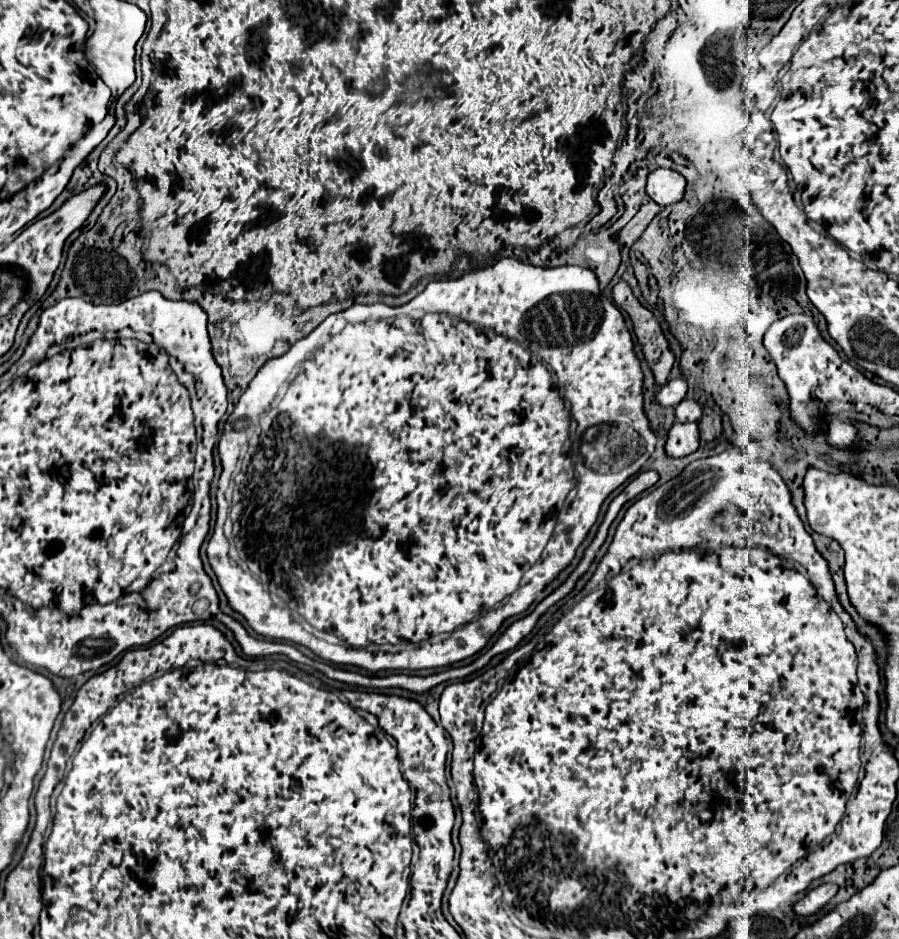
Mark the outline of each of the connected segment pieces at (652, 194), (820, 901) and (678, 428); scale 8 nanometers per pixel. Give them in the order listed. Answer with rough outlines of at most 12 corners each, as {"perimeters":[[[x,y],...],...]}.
{"perimeters":[[[672,169],[648,175],[646,193],[660,207],[682,201],[686,179]],[[836,883],[810,889],[796,905],[798,915],[822,909],[838,891]],[[676,423],[668,457],[686,457],[700,445],[698,423]]]}

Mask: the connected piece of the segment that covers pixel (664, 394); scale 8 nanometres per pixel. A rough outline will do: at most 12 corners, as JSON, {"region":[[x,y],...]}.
{"region":[[676,377],[662,387],[660,405],[678,405],[686,397],[688,383]]}

